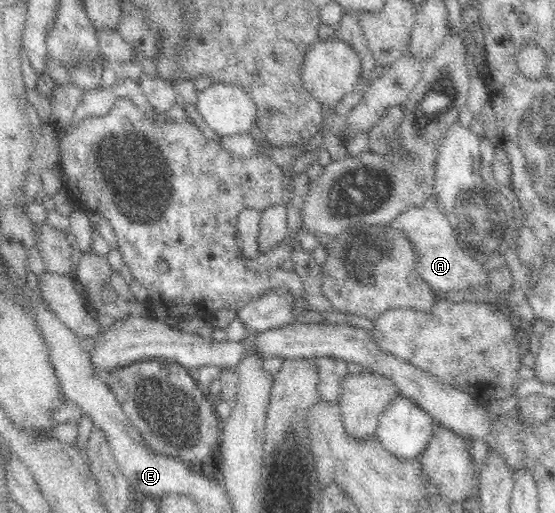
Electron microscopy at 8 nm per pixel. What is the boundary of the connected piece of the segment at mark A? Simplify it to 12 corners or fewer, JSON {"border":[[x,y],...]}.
{"border":[[437,198],[389,225],[438,296],[474,290],[490,267],[462,249]]}

